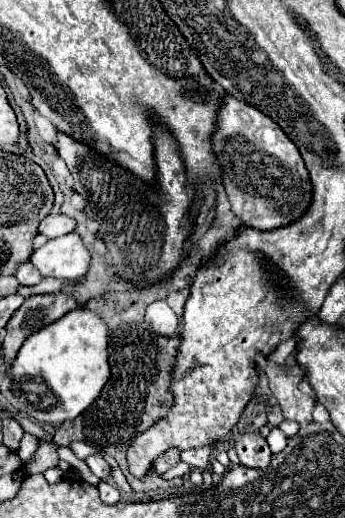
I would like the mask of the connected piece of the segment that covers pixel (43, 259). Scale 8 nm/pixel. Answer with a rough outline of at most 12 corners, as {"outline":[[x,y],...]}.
{"outline":[[77,233],[39,247],[31,263],[43,277],[73,281],[91,255]]}

